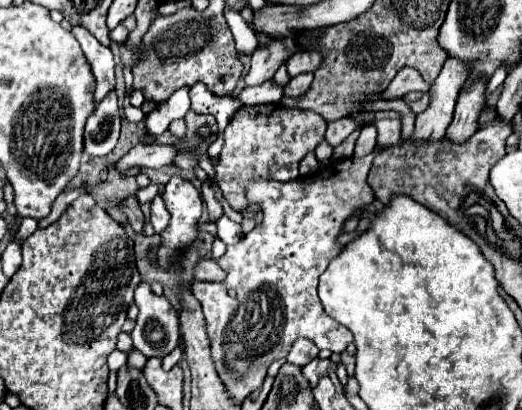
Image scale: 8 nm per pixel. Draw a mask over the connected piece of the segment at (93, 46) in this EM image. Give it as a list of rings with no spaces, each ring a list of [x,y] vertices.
[[[75,25],[73,33],[75,33],[77,41],[81,43],[85,59],[91,65],[91,71],[93,71],[93,77],[97,83],[95,85],[95,103],[99,103],[115,87],[113,53],[109,47],[101,45],[97,39],[93,39],[93,35],[89,35],[89,31],[85,31],[85,27]]]

